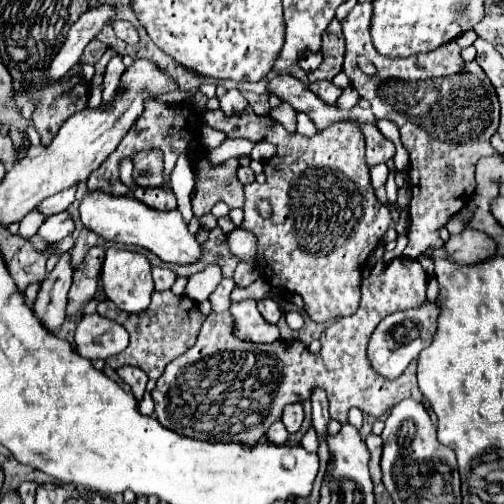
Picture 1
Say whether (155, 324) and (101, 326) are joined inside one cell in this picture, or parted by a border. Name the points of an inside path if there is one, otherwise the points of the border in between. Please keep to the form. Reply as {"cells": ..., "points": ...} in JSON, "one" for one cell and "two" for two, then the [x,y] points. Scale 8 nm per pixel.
{"cells":"two","points":[[97,312],[125,327],[130,335],[129,346],[122,353],[105,360]]}

